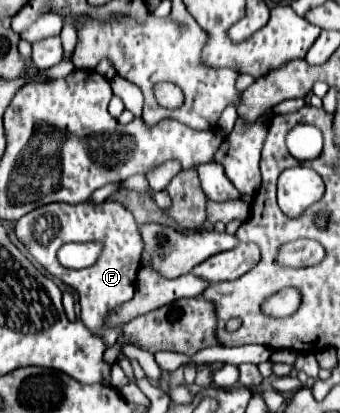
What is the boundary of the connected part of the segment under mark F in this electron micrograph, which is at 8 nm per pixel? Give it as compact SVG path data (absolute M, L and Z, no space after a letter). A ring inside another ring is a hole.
M88 201L78 205L50 203L24 215L16 223L16 237L26 245L30 255L46 271L50 271L54 277L62 279L66 285L78 291L82 307L80 319L88 329L92 329L92 333L98 333L104 341L118 341L124 335L124 325L108 327L108 317L116 307L128 303L136 293L136 273L140 267L144 245L130 211L126 211L120 203L114 201L104 201L98 205L92 205ZM70 241L102 241L104 251L92 267L78 271L66 269L58 263L56 251L60 249L60 245Z

